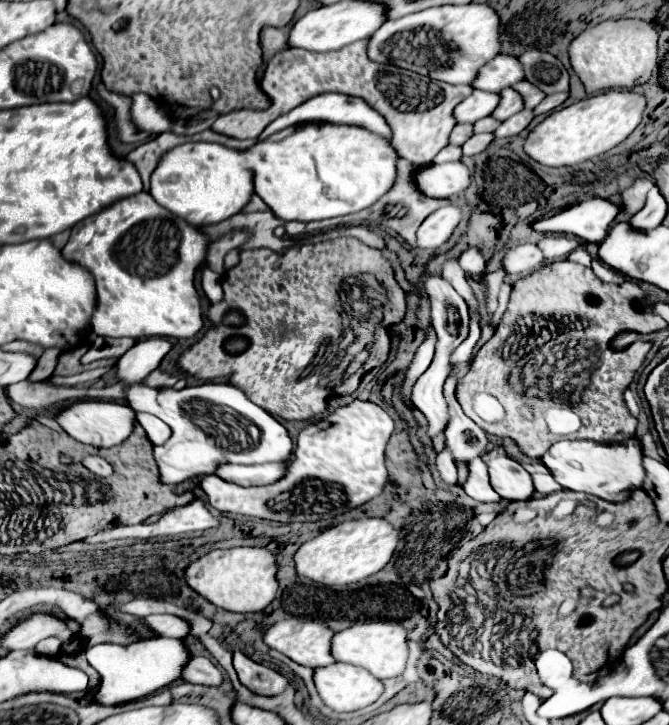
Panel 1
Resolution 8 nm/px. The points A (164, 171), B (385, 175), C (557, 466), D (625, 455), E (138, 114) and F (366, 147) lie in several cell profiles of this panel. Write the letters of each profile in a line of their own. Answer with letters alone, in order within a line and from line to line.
A
B F
C D
E

